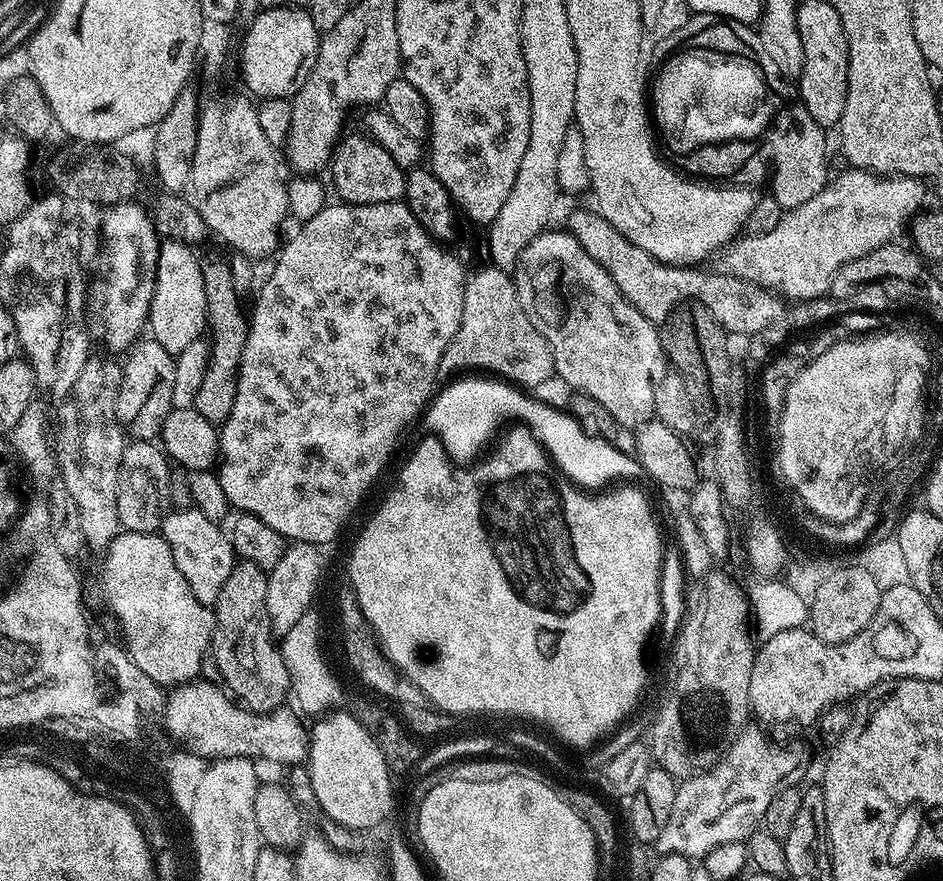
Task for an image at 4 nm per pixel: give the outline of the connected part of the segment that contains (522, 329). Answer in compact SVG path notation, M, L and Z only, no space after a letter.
M494 266L480 268L476 273L467 277L464 286L464 305L462 306L462 322L454 338L446 346L440 359L441 369L447 368L477 368L477 373L491 374L496 378L503 378L524 390L533 390L548 379L553 379L556 367L550 346L542 334L530 322L522 302L518 298L515 279L509 273L498 270Z

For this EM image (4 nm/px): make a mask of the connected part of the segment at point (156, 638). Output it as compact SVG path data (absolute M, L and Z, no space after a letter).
M121 530L110 542L110 546L103 553L102 559L104 559L104 565L100 568L100 596L104 599L105 606L116 615L116 620L120 623L121 630L124 631L122 644L127 649L128 656L133 660L134 665L161 686L177 686L195 681L201 675L199 674L200 667L203 666L204 660L206 664L206 657L212 647L212 631L214 630L216 614L209 605L198 602L198 598L190 590L186 578L182 578L182 570L178 570L178 566L174 566L174 554L170 554L170 546L164 540L163 535L155 532L126 532Z

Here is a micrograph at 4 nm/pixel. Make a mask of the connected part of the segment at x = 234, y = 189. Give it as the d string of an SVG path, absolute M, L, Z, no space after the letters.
M216 92L201 97L198 142L189 183L192 201L209 231L228 242L236 250L235 253L256 260L270 253L273 255L279 249L282 240L280 226L289 215L289 210L287 183L280 176L276 146L266 137L258 123L255 103L249 97L246 98Z

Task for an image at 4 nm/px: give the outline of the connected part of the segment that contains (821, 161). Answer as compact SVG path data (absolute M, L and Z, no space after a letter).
M792 108L792 112L788 112L788 128L776 128L772 136L776 136L776 144L780 144L784 152L776 152L776 160L772 160L775 167L770 175L772 182L770 195L785 210L802 206L804 202L809 202L810 198L814 198L819 191L822 191L830 180L825 129L820 128L818 122L814 122L814 118L810 118L808 112L800 112L800 108Z

